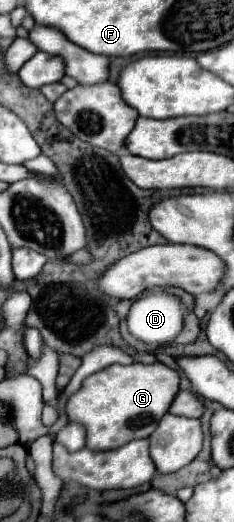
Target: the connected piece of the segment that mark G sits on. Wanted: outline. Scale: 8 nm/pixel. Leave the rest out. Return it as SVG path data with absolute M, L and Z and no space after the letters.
M136 363L136 365L110 365L94 375L90 375L88 379L84 379L82 387L72 393L66 401L66 415L68 421L72 423L80 423L86 429L86 447L92 451L108 451L112 447L122 447L124 443L132 441L132 439L144 439L148 437L158 421L162 419L162 415L168 411L170 403L174 401L176 393L178 393L178 373L162 363L154 363L154 365L144 365L144 363Z

